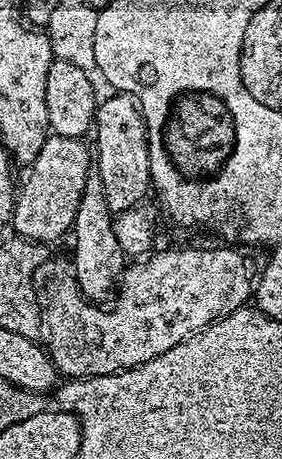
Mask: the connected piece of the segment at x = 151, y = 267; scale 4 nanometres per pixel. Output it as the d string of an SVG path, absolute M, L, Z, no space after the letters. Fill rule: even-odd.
M231 245L222 246L179 247L176 251L156 250L150 257L128 262L124 266L117 294L110 304L111 311L106 311L106 306L96 305L87 299L79 290L79 282L74 274L57 276L47 287L47 299L45 295L45 306L41 311L41 339L47 354L55 362L56 372L63 377L81 379L88 375L114 375L116 371L140 367L143 363L153 361L153 357L161 357L166 351L173 349L173 345L185 341L208 323L244 306L252 298L253 279L251 283L242 257L235 252L238 250Z

